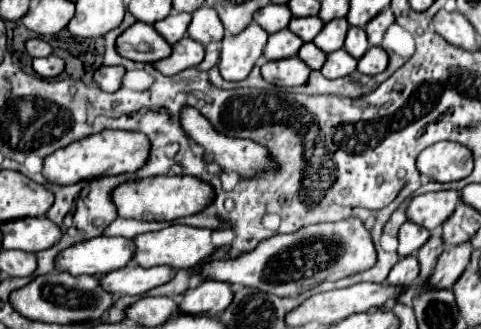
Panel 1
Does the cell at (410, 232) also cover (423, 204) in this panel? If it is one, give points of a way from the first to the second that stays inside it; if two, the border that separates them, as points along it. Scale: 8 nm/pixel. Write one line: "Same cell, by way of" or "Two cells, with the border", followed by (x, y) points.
Two cells, with the border (408, 220), (417, 223), (418, 225), (423, 225), (424, 227), (426, 227), (426, 229), (428, 229), (428, 231), (431, 232)

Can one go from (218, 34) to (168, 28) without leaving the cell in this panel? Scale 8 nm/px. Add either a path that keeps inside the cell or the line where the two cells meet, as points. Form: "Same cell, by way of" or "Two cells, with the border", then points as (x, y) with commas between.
Two cells, with the border (187, 34), (188, 27), (190, 26), (192, 20), (192, 14)

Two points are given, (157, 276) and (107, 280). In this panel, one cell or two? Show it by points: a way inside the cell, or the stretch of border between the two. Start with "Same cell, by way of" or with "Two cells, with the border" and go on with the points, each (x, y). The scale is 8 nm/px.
Same cell, by way of (132, 277)

